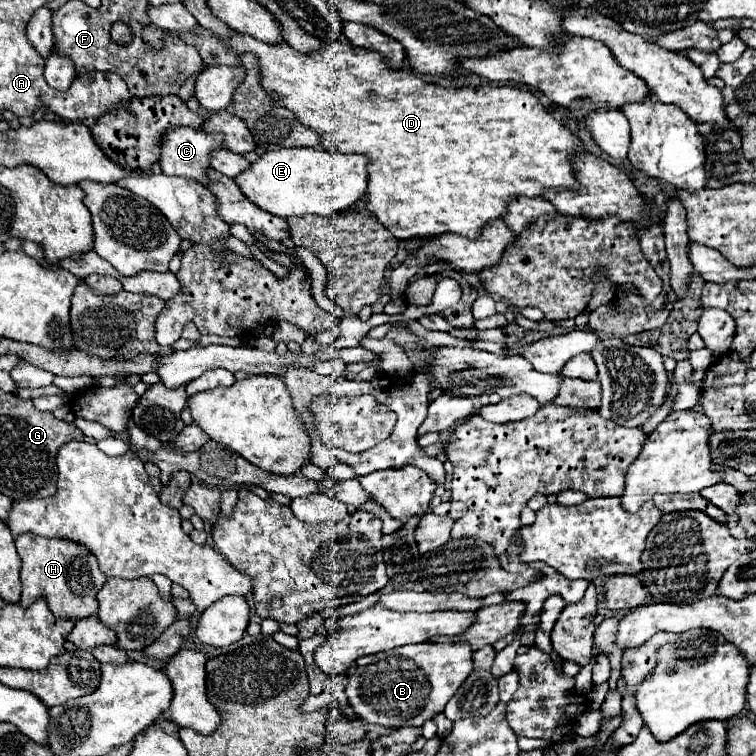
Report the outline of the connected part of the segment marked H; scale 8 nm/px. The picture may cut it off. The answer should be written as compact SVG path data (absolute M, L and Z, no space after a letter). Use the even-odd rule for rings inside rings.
M24 533L16 539L16 549L22 559L20 579L22 579L22 599L20 605L26 609L36 599L44 597L50 611L58 619L80 621L84 617L96 615L96 593L102 589L106 577L100 573L96 565L96 557L88 553L82 545L72 545L72 541L46 539L36 537L32 533Z

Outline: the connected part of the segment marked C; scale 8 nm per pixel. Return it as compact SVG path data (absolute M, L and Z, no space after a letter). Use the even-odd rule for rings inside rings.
M180 127L180 129L168 129L160 141L160 167L164 175L180 175L180 177L188 177L194 181L200 181L204 185L204 181L208 183L206 177L206 169L208 165L208 157L214 149L222 147L222 139L220 133L204 133L202 129L192 129L192 127Z

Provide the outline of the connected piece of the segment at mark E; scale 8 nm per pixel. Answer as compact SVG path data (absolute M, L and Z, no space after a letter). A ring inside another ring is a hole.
M280 149L260 155L246 171L234 181L246 199L260 209L288 219L294 215L332 215L346 211L352 203L364 197L366 189L366 165L364 155L340 155L324 149Z

